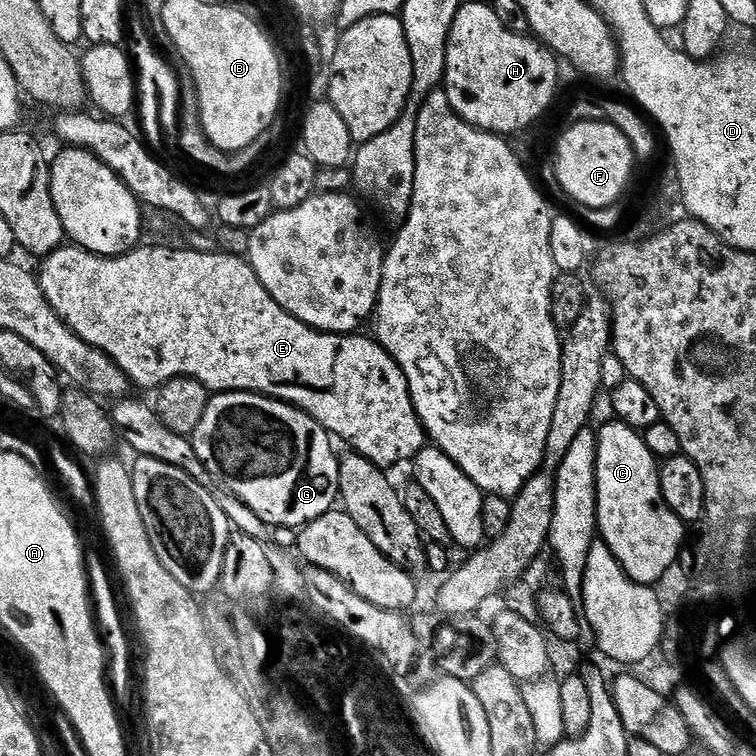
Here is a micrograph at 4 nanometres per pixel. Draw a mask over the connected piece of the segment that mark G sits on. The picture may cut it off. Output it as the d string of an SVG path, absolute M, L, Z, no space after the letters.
M222 392L213 395L206 406L206 414L202 414L202 422L198 422L198 430L190 439L198 458L202 458L202 466L206 466L209 477L213 481L217 480L223 491L232 492L242 502L246 502L246 506L250 506L250 510L254 510L254 514L258 514L258 518L262 518L270 526L276 527L277 524L280 528L299 530L304 525L314 522L314 518L322 518L322 514L333 511L337 503L340 494L338 486L340 461L338 452L332 449L333 437L314 418L310 418L302 409L294 407L293 404L287 404L285 400L276 400L273 396L262 396L258 392Z

